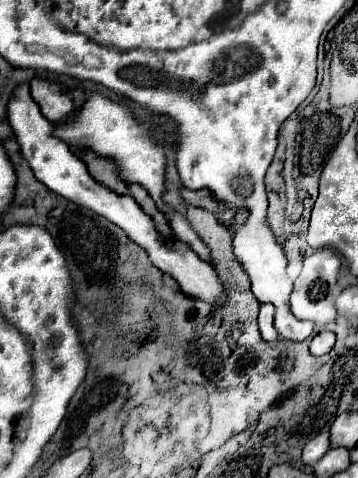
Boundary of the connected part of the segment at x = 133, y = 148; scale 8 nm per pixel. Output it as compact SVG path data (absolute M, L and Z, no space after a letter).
M92 94L86 100L86 106L82 106L82 114L78 114L78 122L70 122L70 126L56 126L54 134L62 138L68 146L70 142L78 142L78 146L90 146L90 150L98 150L98 154L110 154L112 158L118 158L122 162L122 174L126 174L126 182L138 182L142 184L150 196L156 200L156 206L162 212L170 212L162 200L162 186L164 186L164 150L158 148L146 132L146 126L136 124L132 112L102 94Z

